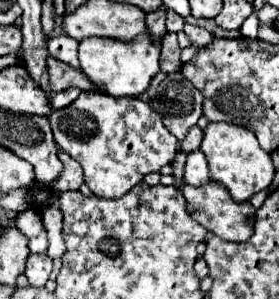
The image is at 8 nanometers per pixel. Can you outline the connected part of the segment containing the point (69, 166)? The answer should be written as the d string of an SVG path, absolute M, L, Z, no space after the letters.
M58 148L58 158L62 160L62 172L54 182L54 188L58 192L66 192L66 190L78 190L84 184L84 174L82 168L78 166L78 162L74 162L74 158L70 158L64 150Z

